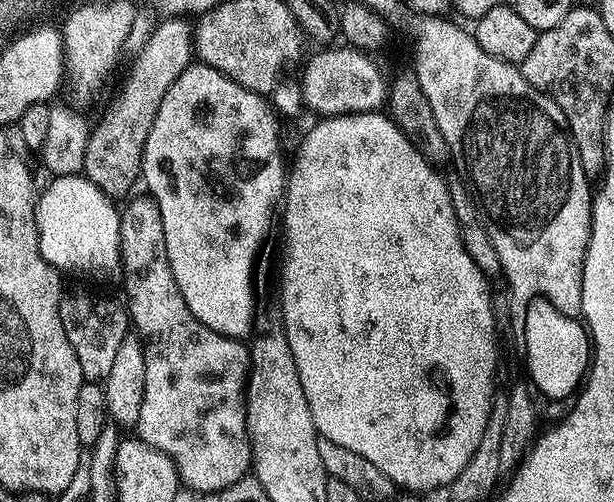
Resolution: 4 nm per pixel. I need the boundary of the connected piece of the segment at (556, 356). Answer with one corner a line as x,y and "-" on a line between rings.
535,296
528,299
525,304
525,316
523,318
523,330
521,326
521,334
525,336
525,348
523,344
523,354
527,356
528,377
534,386
534,389
553,399
570,396
582,385
583,379
588,373
591,365
592,343
588,335
588,329
572,315
563,314
545,297

